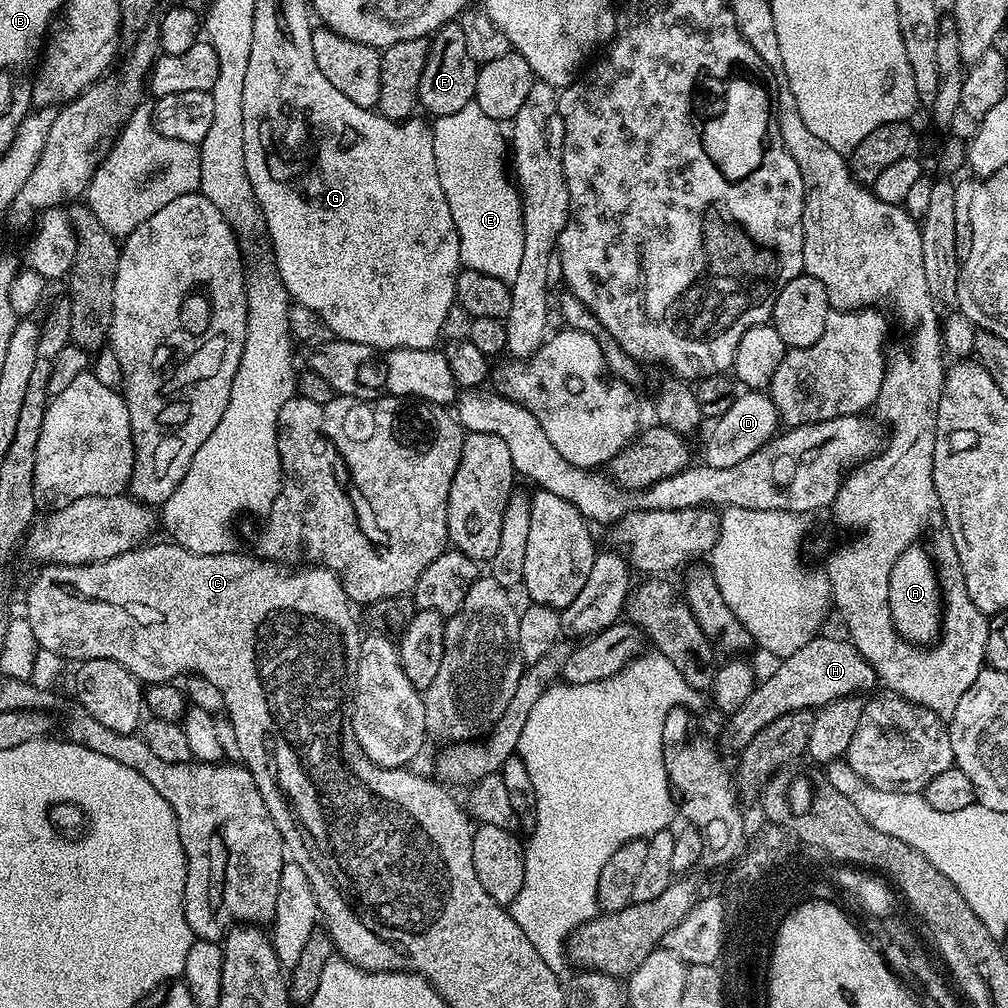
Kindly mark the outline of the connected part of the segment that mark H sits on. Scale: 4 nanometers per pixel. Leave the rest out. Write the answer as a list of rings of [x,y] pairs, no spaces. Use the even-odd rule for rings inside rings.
[[[817,634],[806,646],[794,650],[794,654],[783,657],[780,664],[768,677],[757,683],[755,690],[742,702],[742,710],[738,710],[723,722],[724,729],[720,732],[718,748],[721,753],[739,754],[743,748],[754,742],[754,734],[774,718],[778,718],[787,712],[799,710],[819,710],[831,700],[841,700],[847,696],[871,693],[872,687],[877,687],[878,681],[875,670],[858,654],[858,650],[851,640],[836,636],[824,636]]]

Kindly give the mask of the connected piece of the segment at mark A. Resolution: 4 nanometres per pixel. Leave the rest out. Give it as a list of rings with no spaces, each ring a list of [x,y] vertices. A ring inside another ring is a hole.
[[[921,546],[904,551],[890,570],[888,601],[892,607],[892,621],[898,634],[913,644],[927,646],[942,631],[942,581],[933,557]]]

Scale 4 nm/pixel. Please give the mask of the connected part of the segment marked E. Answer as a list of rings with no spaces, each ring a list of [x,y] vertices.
[[[474,102],[462,106],[454,114],[435,117],[431,121],[434,134],[434,162],[438,166],[438,182],[446,194],[450,214],[460,239],[460,263],[464,268],[490,274],[490,278],[512,281],[522,262],[524,241],[524,209],[520,203],[517,185],[504,173],[506,168],[506,136],[500,133],[501,125],[492,120]]]

